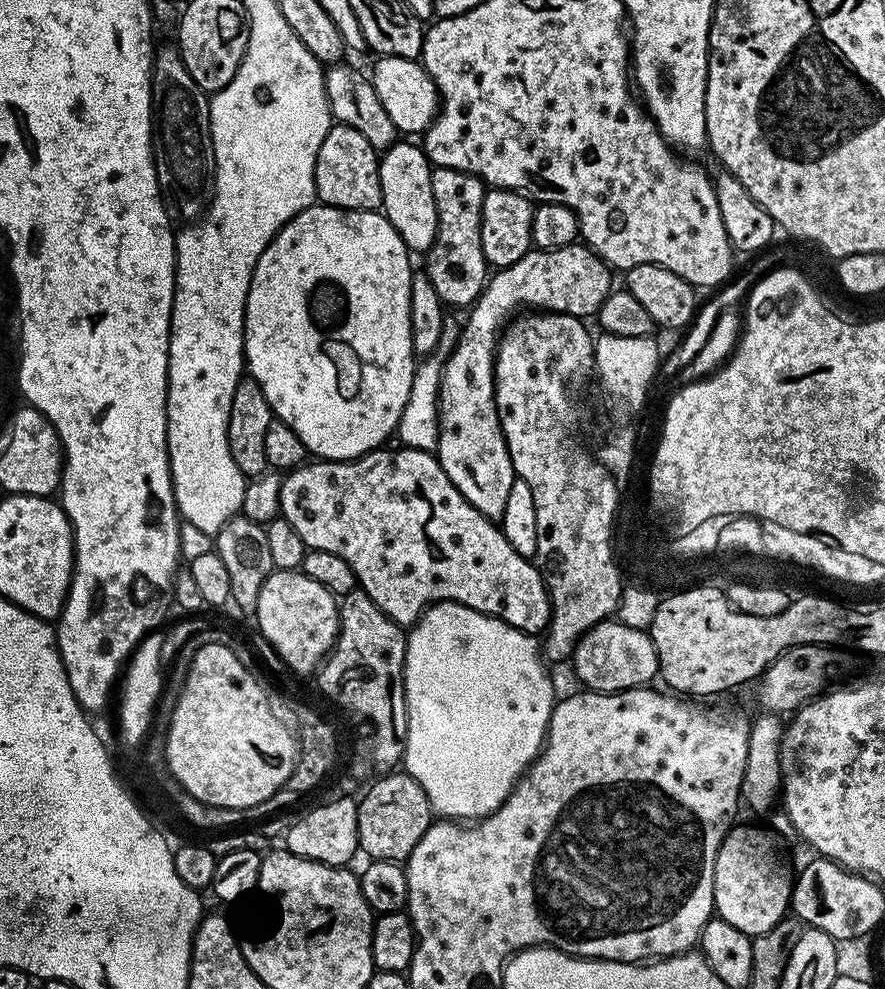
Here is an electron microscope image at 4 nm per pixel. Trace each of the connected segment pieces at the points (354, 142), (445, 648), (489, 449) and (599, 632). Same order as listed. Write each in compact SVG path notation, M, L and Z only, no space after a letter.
M343 122L333 123L331 130L322 138L322 146L318 146L316 165L314 166L314 182L316 183L316 198L321 204L329 204L331 208L345 208L351 212L366 212L381 207L380 199L380 156L378 149L366 142L363 134L358 134L354 126Z
M443 600L441 604L433 604L420 615L420 619L411 625L407 633L408 649L404 659L404 701L408 707L408 743L404 750L403 767L422 786L426 798L430 802L433 813L437 817L447 818L453 822L475 822L492 812L496 812L502 802L512 793L517 780L528 770L529 764L540 754L544 747L544 737L548 734L548 723L552 717L552 680L544 673L545 661L541 649L531 635L511 628L506 622L487 616L465 604L456 604L453 600Z
M580 242L567 244L561 248L529 250L525 256L518 258L518 262L514 262L508 268L499 269L485 283L484 291L480 293L476 303L467 309L468 321L462 324L458 332L459 339L452 347L452 351L447 353L442 364L440 441L435 446L434 455L439 460L446 478L454 482L458 494L462 494L462 498L466 498L466 502L474 506L474 510L482 513L487 520L498 522L504 517L510 486L514 486L514 482L518 479L514 466L510 462L506 438L502 434L496 409L496 346L500 333L521 310L570 312L584 318L595 317L608 293L613 291L611 275L613 276L613 273L608 265L591 248Z
M609 618L596 624L589 630L572 651L570 665L576 671L576 676L581 680L585 689L593 692L625 692L628 688L642 688L653 683L657 679L660 663L658 654L654 650L654 642L651 635L643 628L631 628L621 624L619 619Z

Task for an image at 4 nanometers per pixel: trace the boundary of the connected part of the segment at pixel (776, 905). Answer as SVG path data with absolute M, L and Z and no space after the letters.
M735 828L725 835L716 855L714 908L719 919L755 938L784 919L790 908L794 876L788 873L783 854L766 833L756 828Z

